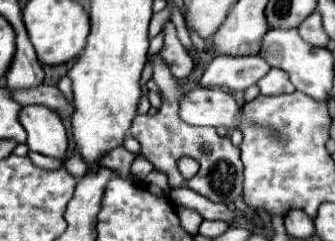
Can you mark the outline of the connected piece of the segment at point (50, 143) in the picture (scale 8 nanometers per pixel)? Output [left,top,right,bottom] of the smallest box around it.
[20,104,68,158]

